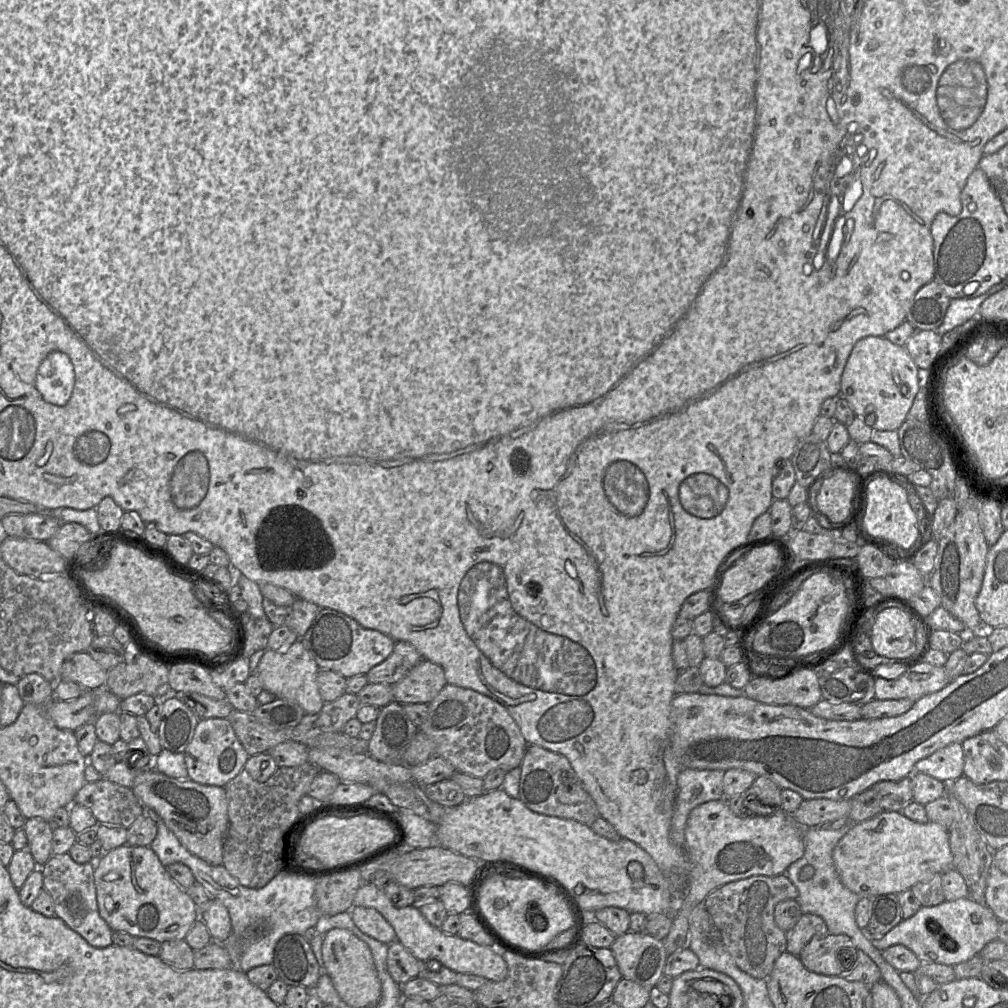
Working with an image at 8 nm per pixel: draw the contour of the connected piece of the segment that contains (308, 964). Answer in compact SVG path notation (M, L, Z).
M287 934L277 943L273 966L278 979L288 986L302 986L313 992L321 970L310 943L300 934Z

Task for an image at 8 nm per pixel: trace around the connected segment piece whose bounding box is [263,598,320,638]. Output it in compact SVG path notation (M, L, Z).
M263 598L263 609L268 620L276 626L287 626L302 638L320 607L313 602L296 598L289 606L278 606Z

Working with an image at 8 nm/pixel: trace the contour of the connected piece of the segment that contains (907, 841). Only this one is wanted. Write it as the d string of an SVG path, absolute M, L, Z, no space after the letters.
M884 812L853 823L838 841L833 862L842 884L860 897L899 894L952 867L948 830L934 822L917 823L901 812Z

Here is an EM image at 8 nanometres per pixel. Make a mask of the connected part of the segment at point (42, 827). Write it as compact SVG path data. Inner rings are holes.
M29 818L23 830L28 839L28 850L40 868L52 854L52 838L54 826L42 818Z

